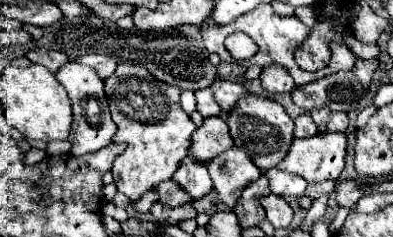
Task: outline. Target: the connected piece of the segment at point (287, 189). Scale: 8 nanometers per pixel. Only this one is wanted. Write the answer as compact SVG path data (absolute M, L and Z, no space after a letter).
M270 169L270 171L264 171L264 175L268 177L270 181L270 191L272 193L278 193L282 197L286 195L292 195L292 197L300 197L304 195L306 191L306 181L294 173L286 173L286 171L280 171L280 169Z

